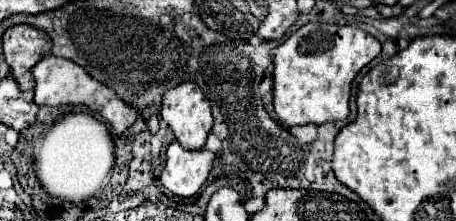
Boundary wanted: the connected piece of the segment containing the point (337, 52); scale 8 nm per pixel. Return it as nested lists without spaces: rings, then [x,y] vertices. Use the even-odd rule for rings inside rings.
[[[309,22],[301,28],[297,28],[281,46],[271,50],[273,58],[273,108],[289,126],[301,126],[301,124],[325,124],[335,120],[345,120],[349,116],[349,96],[351,96],[351,82],[355,80],[357,72],[369,64],[377,54],[381,52],[381,44],[377,38],[367,34],[361,28],[353,26],[335,26],[335,24],[321,24],[321,22]]]

